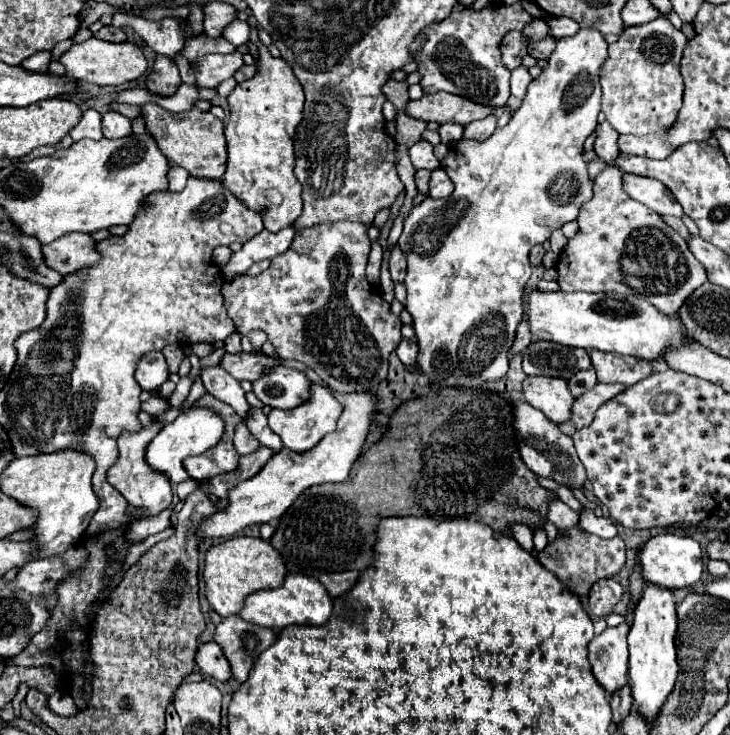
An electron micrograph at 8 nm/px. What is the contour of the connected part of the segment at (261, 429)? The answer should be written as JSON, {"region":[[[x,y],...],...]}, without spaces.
{"region":[[[253,409],[253,417],[249,417],[249,421],[245,421],[247,423],[247,427],[249,427],[249,431],[255,435],[255,439],[263,445],[263,447],[267,447],[267,449],[271,449],[273,453],[279,453],[281,449],[283,449],[283,443],[281,443],[281,439],[269,429],[269,425],[267,425],[267,415],[261,411],[261,409]]]}

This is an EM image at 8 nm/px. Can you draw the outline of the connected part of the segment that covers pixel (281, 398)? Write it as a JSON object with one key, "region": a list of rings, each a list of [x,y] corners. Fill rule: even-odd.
{"region":[[[281,365],[281,369],[273,369],[273,373],[265,373],[265,377],[253,383],[255,395],[275,409],[293,409],[309,401],[311,381],[305,373]]]}

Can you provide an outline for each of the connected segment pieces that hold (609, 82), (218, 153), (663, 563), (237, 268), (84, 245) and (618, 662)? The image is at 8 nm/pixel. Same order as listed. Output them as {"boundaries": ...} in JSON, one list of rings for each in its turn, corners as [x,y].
{"boundaries":[[[[657,17],[655,21],[643,25],[625,27],[619,39],[609,45],[609,57],[599,71],[603,91],[601,111],[619,133],[649,135],[661,129],[669,129],[677,117],[677,109],[681,107],[683,97],[679,61],[685,45],[685,35],[665,17]]],[[[143,105],[141,117],[145,117],[147,129],[155,135],[159,149],[173,165],[187,169],[189,175],[197,179],[219,181],[223,177],[227,165],[227,147],[223,135],[223,121],[219,121],[215,115],[205,111],[171,113],[157,105]]],[[[659,533],[645,541],[637,553],[637,563],[641,567],[641,577],[653,585],[667,589],[685,589],[695,585],[703,573],[703,549],[691,537],[679,537],[673,533]]],[[[293,225],[285,227],[277,233],[271,233],[271,231],[263,229],[251,241],[247,241],[241,251],[237,251],[231,257],[231,261],[223,267],[223,277],[227,281],[231,281],[235,275],[245,273],[253,263],[263,261],[263,259],[273,259],[275,255],[285,253],[285,249],[289,249],[293,237],[295,237],[295,227]]],[[[67,233],[57,241],[43,245],[45,263],[61,275],[97,263],[95,241],[87,233]]],[[[629,625],[607,627],[589,643],[589,663],[593,677],[611,697],[627,685],[627,637]]]]}

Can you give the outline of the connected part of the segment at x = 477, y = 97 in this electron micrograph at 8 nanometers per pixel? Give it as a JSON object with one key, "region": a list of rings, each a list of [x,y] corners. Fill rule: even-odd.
{"region":[[[521,1],[511,5],[491,3],[481,11],[469,7],[455,7],[445,21],[425,29],[425,41],[423,37],[417,37],[417,41],[413,43],[423,91],[427,95],[437,91],[449,91],[467,97],[469,101],[489,105],[493,109],[503,109],[509,99],[511,71],[501,59],[501,41],[509,31],[521,31],[529,23],[529,19],[533,21],[535,17],[529,17]]]}

